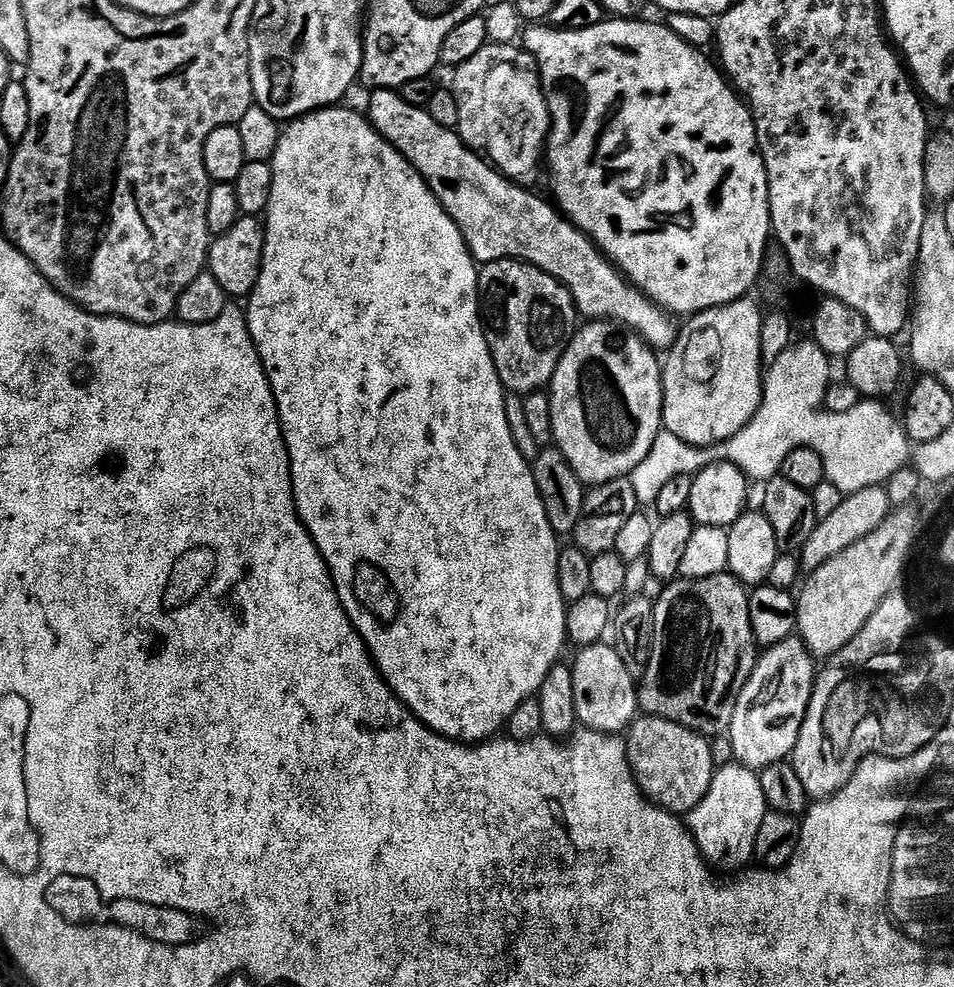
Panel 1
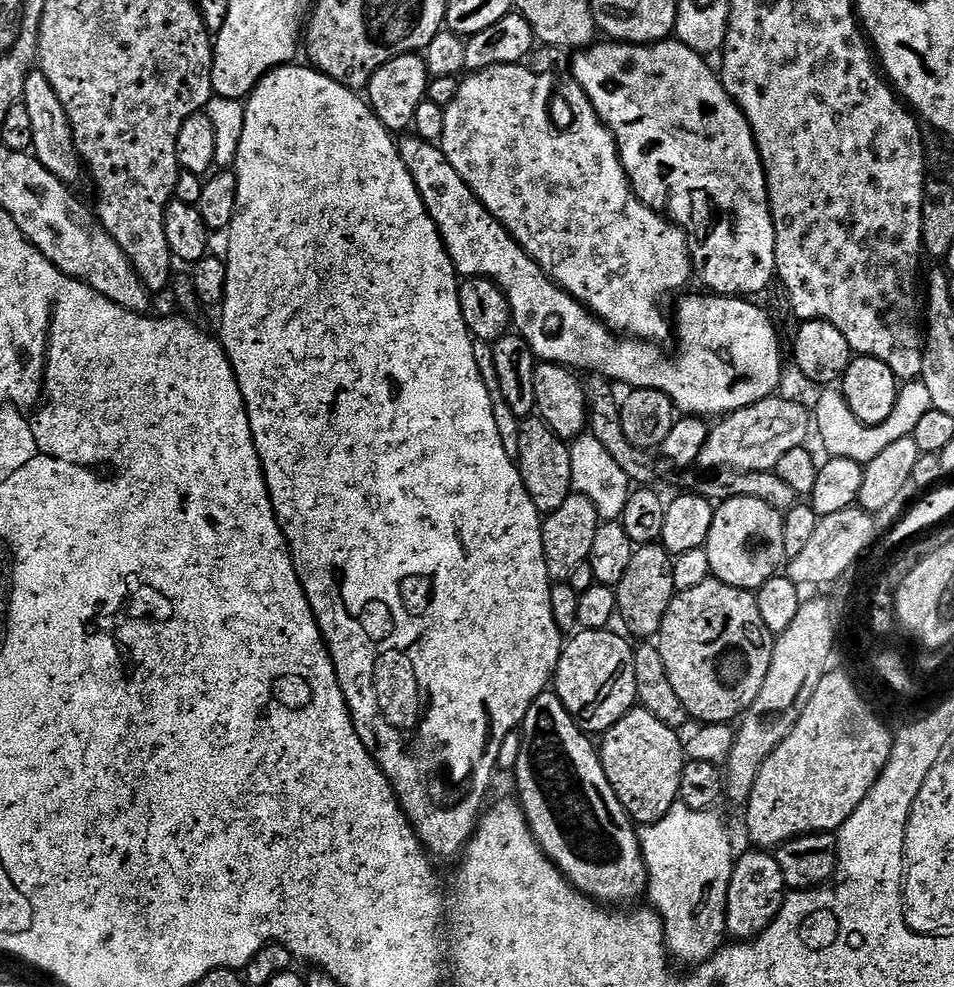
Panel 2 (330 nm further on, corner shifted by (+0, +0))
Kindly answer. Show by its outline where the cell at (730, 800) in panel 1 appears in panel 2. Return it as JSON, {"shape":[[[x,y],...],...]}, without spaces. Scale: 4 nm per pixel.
{"shape":[[[677,801],[658,822],[641,825],[637,829],[644,865],[647,867],[647,897],[651,898],[651,907],[659,913],[663,922],[664,943],[669,955],[688,968],[704,964],[720,950],[728,934],[727,896],[736,856],[732,854],[732,838],[717,814],[711,809],[696,811]]]}

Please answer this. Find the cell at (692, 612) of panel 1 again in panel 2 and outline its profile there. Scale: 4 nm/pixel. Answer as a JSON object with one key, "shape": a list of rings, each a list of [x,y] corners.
{"shape":[[[709,578],[685,592],[677,591],[662,618],[658,647],[674,694],[682,702],[689,717],[701,725],[727,724],[743,717],[744,712],[760,696],[766,670],[770,670],[774,636],[768,631],[756,601],[756,592],[735,588],[726,582]]]}

